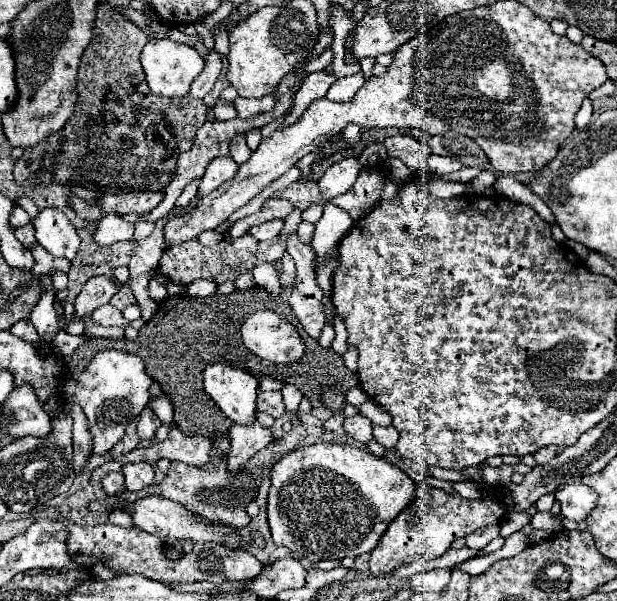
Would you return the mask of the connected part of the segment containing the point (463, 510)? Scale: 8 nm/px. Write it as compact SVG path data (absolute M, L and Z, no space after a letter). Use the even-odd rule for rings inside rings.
M432 489L430 495L418 495L388 527L386 535L378 543L378 547L370 553L370 575L390 575L400 565L414 563L418 559L430 561L446 553L454 539L466 537L472 531L488 525L502 523L506 515L506 505L502 503L502 495L496 489L488 489L484 497L476 501L468 501L460 495L448 495L442 489Z

